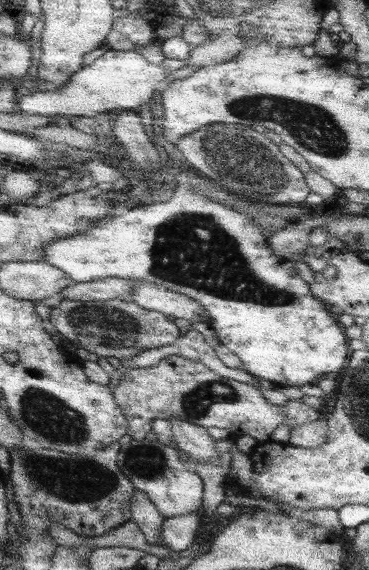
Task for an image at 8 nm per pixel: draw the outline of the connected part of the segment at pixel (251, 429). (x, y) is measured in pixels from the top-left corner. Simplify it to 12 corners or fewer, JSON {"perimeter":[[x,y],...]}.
{"perimeter":[[178,355],[122,375],[112,395],[144,439],[155,419],[264,443],[320,417]]}

